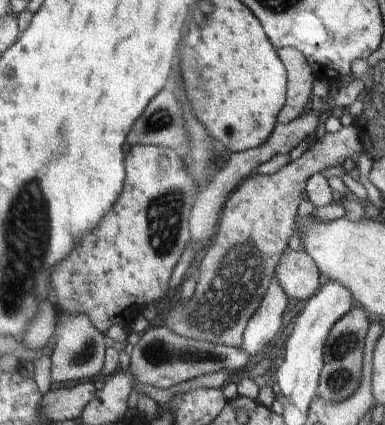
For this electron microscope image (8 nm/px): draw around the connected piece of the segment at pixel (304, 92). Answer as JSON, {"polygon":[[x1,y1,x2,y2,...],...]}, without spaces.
{"polygon":[[278,47,274,51,286,72,285,100,277,113,276,122,287,124,308,111,313,67,293,47]]}

